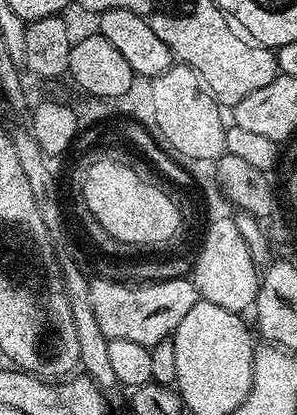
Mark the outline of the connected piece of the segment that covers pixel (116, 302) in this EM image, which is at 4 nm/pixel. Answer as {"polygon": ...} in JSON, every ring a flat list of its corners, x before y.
{"polygon":[[188,277,143,285,119,282,115,283,112,279,91,280,90,301,98,316,98,326,109,340,138,341,138,345,152,348,158,345,158,341,175,335,178,325,182,325,182,317,186,317,186,313,190,313,198,302,196,284]]}

